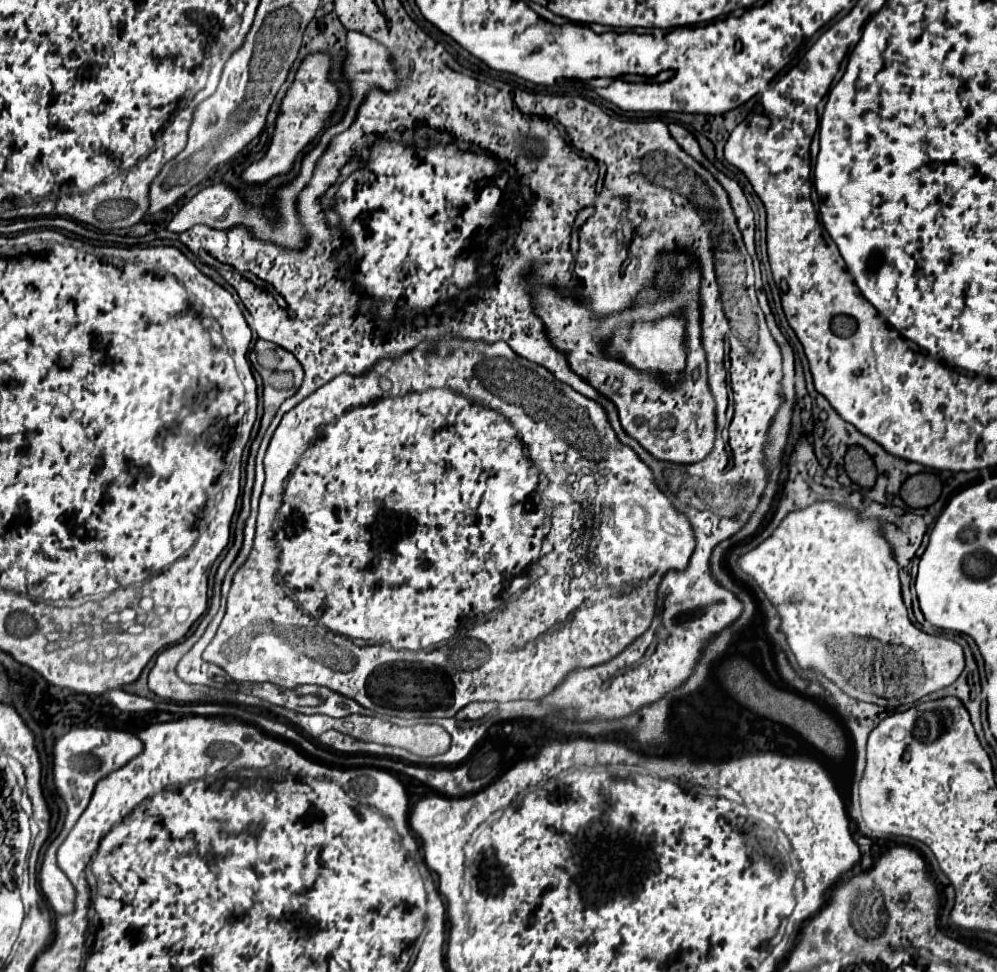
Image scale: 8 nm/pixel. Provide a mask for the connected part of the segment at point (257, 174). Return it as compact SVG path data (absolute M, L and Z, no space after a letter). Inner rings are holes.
M314 53L314 55L308 55L304 59L304 63L300 65L300 69L296 73L294 85L288 89L288 93L286 93L286 97L282 101L282 113L278 117L270 149L264 155L262 161L252 163L244 171L244 175L242 175L244 181L248 181L248 183L264 183L272 175L288 171L292 167L298 151L302 151L316 137L316 133L322 129L324 121L328 119L328 115L334 111L334 107L338 103L338 91L328 81L328 69L330 69L330 57L328 55ZM272 155L276 157L274 165L272 165Z

